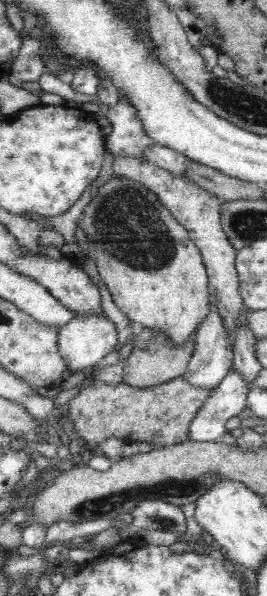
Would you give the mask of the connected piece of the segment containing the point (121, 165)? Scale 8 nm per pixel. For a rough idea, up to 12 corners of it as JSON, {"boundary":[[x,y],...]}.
{"boundary":[[115,157],[198,246],[230,335],[245,307],[224,200],[153,161]]}

